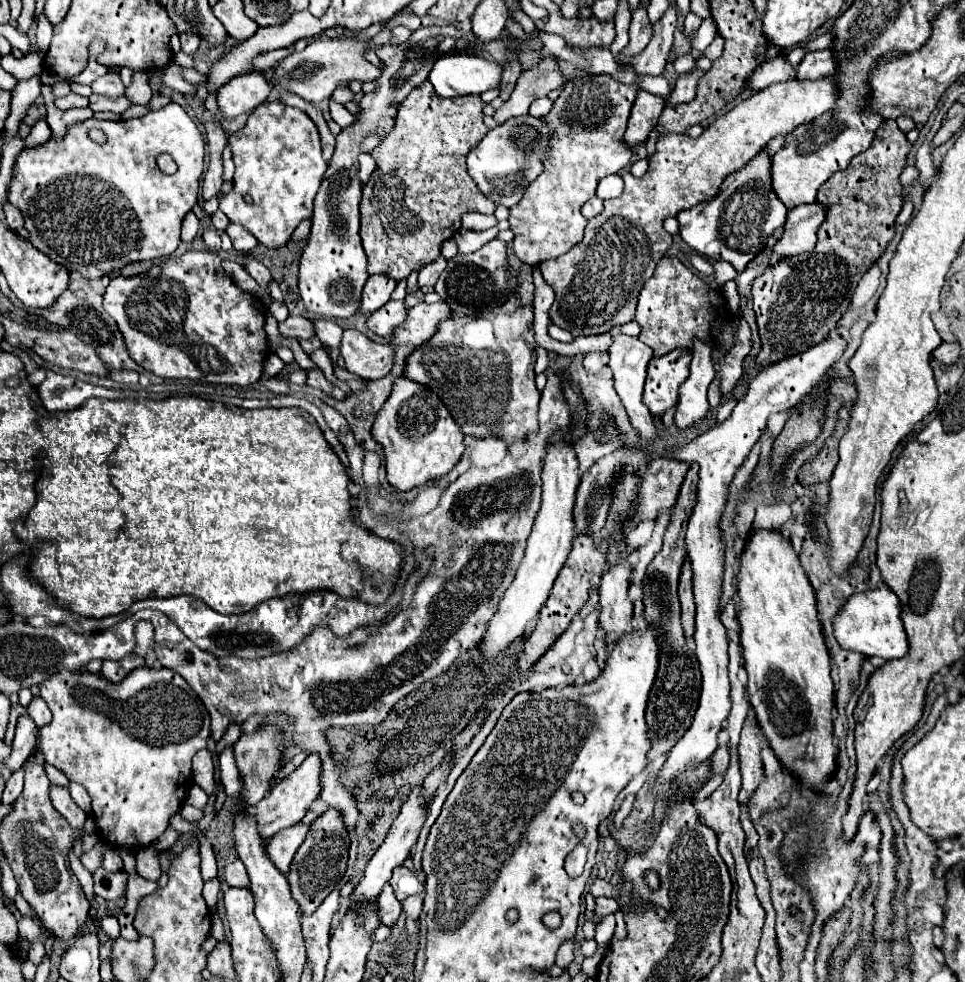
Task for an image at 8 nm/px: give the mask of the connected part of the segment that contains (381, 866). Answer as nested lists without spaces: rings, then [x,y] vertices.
[[[422,787],[412,789],[412,793],[408,795],[408,801],[402,805],[400,815],[398,815],[396,821],[392,823],[388,837],[384,839],[384,843],[380,845],[380,849],[372,855],[372,859],[368,861],[360,883],[354,887],[354,891],[352,891],[352,895],[348,897],[346,905],[340,907],[340,913],[350,911],[354,905],[374,903],[376,897],[378,897],[378,893],[380,893],[380,889],[382,889],[382,885],[390,881],[392,871],[404,863],[404,859],[406,859],[408,853],[410,853],[410,847],[412,847],[412,845],[416,843],[416,839],[418,839],[418,833],[420,833],[420,829],[422,829],[422,825],[424,825],[424,819],[428,817],[428,809],[422,809],[422,807],[420,807],[420,805],[422,805],[422,799],[424,799],[424,797],[422,797]]]

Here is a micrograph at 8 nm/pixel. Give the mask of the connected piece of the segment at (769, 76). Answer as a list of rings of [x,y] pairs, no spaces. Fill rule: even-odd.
[[[782,55],[770,59],[770,61],[764,61],[752,75],[750,75],[750,89],[764,89],[772,83],[780,83],[780,81],[786,81],[786,79],[792,79],[794,77],[794,67],[786,63],[786,59]]]

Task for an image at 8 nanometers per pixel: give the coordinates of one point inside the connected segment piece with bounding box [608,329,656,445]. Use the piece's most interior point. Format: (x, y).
(629, 357)

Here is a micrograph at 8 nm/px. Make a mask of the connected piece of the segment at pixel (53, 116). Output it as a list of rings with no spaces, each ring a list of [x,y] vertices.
[[[42,84],[41,95],[46,103],[46,121],[52,129],[52,135],[60,137],[70,125],[76,125],[78,121],[84,121],[88,117],[92,117],[92,111],[86,107],[86,109],[68,109],[68,111],[60,111],[56,105],[54,105],[55,97],[52,94],[51,86],[49,84]]]

